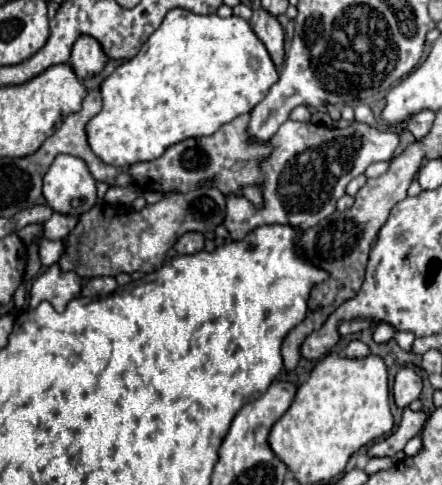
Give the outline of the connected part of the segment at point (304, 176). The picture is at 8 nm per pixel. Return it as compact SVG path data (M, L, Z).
M286 120L264 144L272 148L266 158L258 160L264 176L264 206L256 208L242 194L230 194L226 198L228 210L224 226L228 228L232 240L242 240L252 228L264 224L292 224L300 230L316 226L334 212L338 198L344 196L344 188L352 178L364 174L372 162L392 160L398 146L398 134L382 132L376 126L356 120L348 128L328 128L312 122Z

